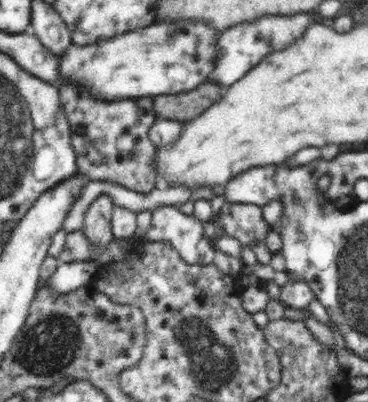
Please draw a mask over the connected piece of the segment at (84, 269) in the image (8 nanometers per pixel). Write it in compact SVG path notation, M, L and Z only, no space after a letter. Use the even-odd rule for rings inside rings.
M61 262L57 270L45 282L41 283L54 292L65 294L83 285L88 285L90 278L98 270L99 266L94 262Z

